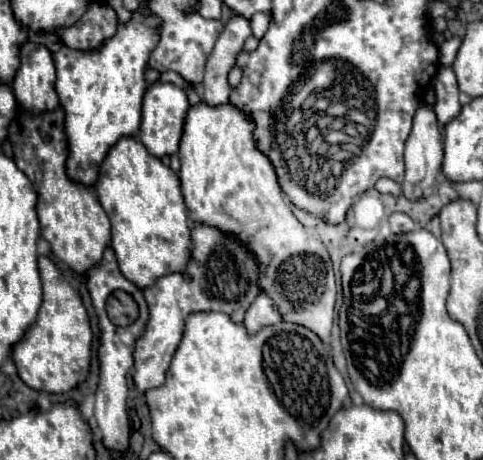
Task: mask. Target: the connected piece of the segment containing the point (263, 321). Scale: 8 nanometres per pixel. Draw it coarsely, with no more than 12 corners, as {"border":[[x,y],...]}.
{"border":[[260,293],[246,311],[248,333],[280,321],[274,303]]}

